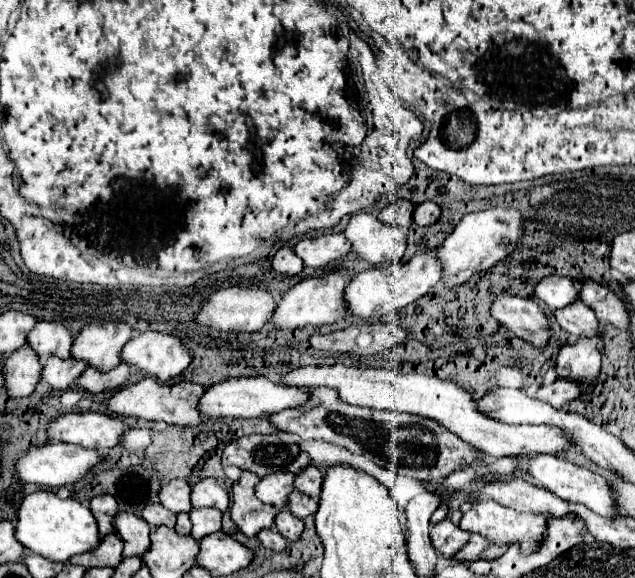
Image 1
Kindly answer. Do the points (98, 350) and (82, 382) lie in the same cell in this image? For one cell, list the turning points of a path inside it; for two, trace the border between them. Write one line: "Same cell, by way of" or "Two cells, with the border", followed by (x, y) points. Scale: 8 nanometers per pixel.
Two cells, with the border (86, 366), (92, 367), (95, 371), (98, 372), (109, 372), (112, 371), (112, 368), (116, 368), (116, 366), (120, 365), (121, 363)

